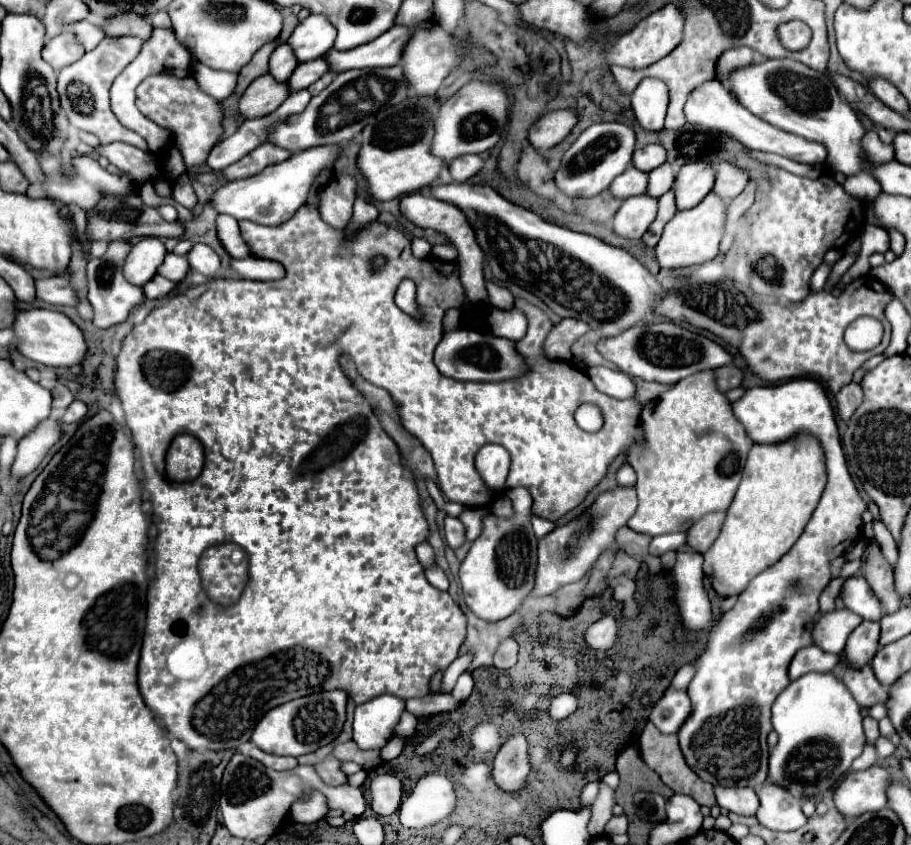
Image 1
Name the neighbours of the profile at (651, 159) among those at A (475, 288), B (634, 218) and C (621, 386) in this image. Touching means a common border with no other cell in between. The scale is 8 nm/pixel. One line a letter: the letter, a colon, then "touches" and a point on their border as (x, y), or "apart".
A: apart
B: apart
C: apart

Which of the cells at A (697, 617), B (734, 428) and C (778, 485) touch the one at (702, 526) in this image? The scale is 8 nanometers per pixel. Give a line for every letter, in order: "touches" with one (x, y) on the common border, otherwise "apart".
A: touches (695, 551)
B: touches (703, 515)
C: touches (718, 534)

